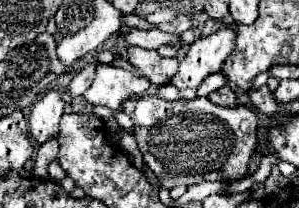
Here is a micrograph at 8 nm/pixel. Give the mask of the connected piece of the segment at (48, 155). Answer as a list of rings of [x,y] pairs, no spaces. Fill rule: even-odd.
[[[51,139],[49,143],[45,141],[39,149],[37,149],[37,155],[35,155],[35,167],[33,167],[33,175],[35,177],[41,177],[41,179],[47,179],[47,167],[49,163],[57,157],[57,149],[59,149],[59,143],[57,139]]]

